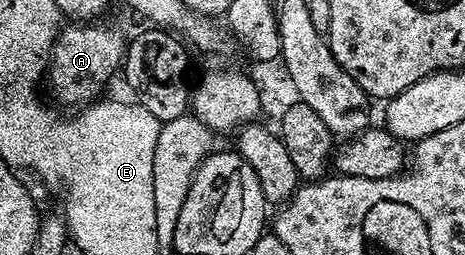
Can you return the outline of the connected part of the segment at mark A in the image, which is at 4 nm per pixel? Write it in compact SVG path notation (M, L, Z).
M104 21L92 24L69 24L57 36L53 52L49 56L47 82L53 85L53 94L65 106L81 108L102 97L101 89L113 73L122 69L127 49L124 38L113 26L104 26Z

